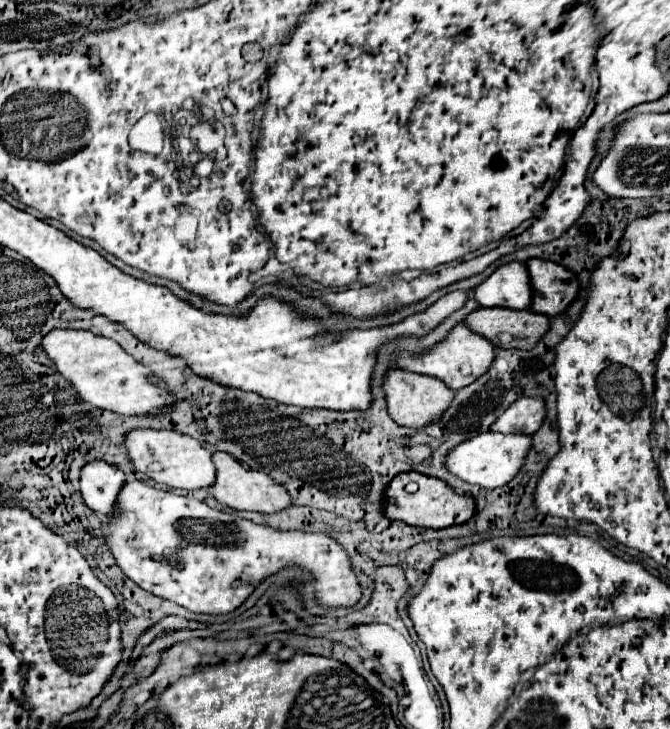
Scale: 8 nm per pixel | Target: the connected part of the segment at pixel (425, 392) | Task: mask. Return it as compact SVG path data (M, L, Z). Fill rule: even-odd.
M390 369L384 375L382 389L384 389L384 395L386 395L386 405L388 405L390 417L398 425L406 425L410 429L420 429L420 427L436 421L454 397L454 391L448 389L440 379L420 375L420 373L408 373L408 371L402 371L402 369Z

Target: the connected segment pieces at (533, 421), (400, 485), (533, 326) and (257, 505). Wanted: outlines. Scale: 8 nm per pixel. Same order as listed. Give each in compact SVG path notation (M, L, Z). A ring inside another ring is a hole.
M520 397L490 425L492 433L526 433L538 431L546 417L542 397Z
M400 473L390 481L390 485L384 489L384 513L390 519L400 519L406 525L412 527L430 527L430 529L444 529L450 525L464 523L474 513L474 499L466 495L456 495L444 481L422 475L422 473ZM408 483L416 483L416 491L406 491Z
M478 307L476 311L468 313L464 319L464 325L472 329L472 333L478 333L486 337L494 347L502 349L532 349L538 339L548 331L550 319L546 315L538 315L532 311L514 311L514 309L502 309L502 307Z
M222 451L212 453L212 461L216 467L216 481L214 481L214 485L210 485L208 493L218 503L228 505L232 509L240 509L240 511L260 511L260 513L276 513L280 509L292 505L286 489L280 487L276 481L272 481L266 473L258 473L254 469L248 469L238 459L234 459Z

